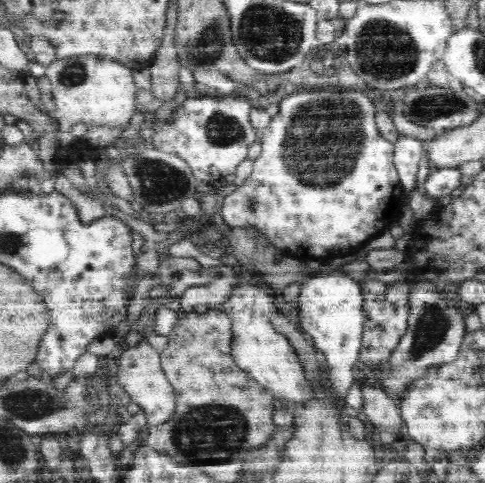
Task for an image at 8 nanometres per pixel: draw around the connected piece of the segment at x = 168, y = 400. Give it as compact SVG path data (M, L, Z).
M143 339L136 346L125 347L117 362L118 371L114 381L123 389L123 394L127 394L126 399L136 401L144 409L149 427L168 422L174 414L176 401L174 387L161 367L161 353Z

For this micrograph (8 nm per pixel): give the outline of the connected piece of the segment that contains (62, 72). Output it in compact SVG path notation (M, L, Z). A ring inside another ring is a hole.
M88 54L88 56L56 59L45 69L45 76L52 85L52 95L49 100L51 108L48 114L57 122L60 130L71 130L72 126L79 122L86 124L86 126L128 127L128 121L136 112L134 98L136 98L139 88L134 83L133 70L129 69L127 65L117 60Z

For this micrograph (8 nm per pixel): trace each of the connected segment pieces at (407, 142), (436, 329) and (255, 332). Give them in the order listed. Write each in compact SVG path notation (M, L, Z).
M399 136L395 144L393 161L405 190L416 187L416 174L422 158L422 141L411 136Z
M420 282L412 288L413 296L409 299L408 326L406 334L399 338L398 346L389 354L386 361L382 361L377 369L357 362L362 368L362 382L374 386L381 386L387 393L397 400L402 398L410 384L426 374L432 366L449 363L459 355L461 342L467 332L465 317L457 312L455 306L441 298L431 283Z
M240 282L229 300L210 304L210 308L224 311L231 320L232 359L236 365L256 382L260 382L285 404L304 403L312 400L312 384L300 363L299 353L292 347L287 336L274 328L273 318L280 308L278 298L268 295L260 287Z

